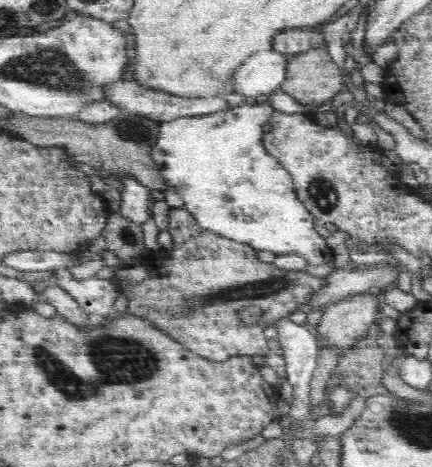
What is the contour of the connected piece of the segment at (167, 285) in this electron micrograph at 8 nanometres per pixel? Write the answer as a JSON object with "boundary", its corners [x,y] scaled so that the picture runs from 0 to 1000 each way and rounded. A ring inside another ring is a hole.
{"boundary":[[[424,445],[391,452],[389,495],[400,512],[400,531],[382,533],[382,544],[368,552],[368,595],[350,574],[347,595],[331,608],[285,604],[273,617],[294,636],[292,660],[308,677],[363,694],[363,702],[377,707],[377,713],[391,711],[389,717],[400,728],[417,730],[438,752],[479,771],[523,773],[535,762],[563,758],[583,760],[595,769],[609,767],[625,754],[620,724],[611,717],[613,702],[637,698],[641,681],[664,681],[664,672],[674,672],[692,651],[713,647],[743,617],[752,617],[752,595],[720,595],[706,580],[655,578],[632,563],[604,561],[583,527],[516,510],[500,497],[465,488],[444,456]],[[572,655],[593,655],[609,666],[609,677],[595,694],[558,694],[549,685],[549,664]]]}

